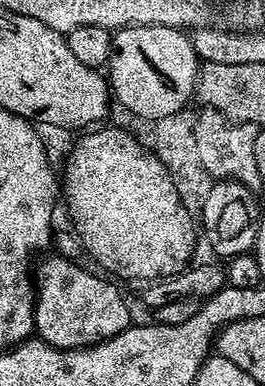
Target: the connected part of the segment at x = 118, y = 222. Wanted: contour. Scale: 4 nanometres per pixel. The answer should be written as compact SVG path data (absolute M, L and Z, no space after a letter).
M98 126L79 136L82 137L75 142L71 152L69 149L65 157L66 173L61 173L60 176L60 192L64 197L64 208L66 204L70 211L70 224L82 240L83 249L88 256L90 254L99 264L99 269L107 268L102 270L111 277L119 276L114 277L119 281L153 282L162 280L165 276L176 276L185 272L191 263L190 255L194 252L196 220L184 208L164 162L149 152L125 128Z

